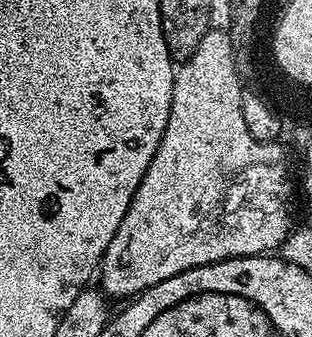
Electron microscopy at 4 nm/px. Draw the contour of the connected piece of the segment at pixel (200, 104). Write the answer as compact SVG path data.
M209 28L208 32L204 34L202 43L198 43L198 51L194 51L194 55L190 55L190 59L176 69L172 110L168 126L162 135L162 143L158 143L158 151L154 155L154 159L150 159L150 167L146 171L146 175L142 175L142 183L138 183L138 191L134 191L134 199L130 203L114 239L110 239L110 245L104 249L104 257L100 260L98 270L98 281L100 277L98 285L109 298L131 299L143 293L144 290L154 287L182 271L190 271L194 267L202 267L235 257L258 257L271 254L281 248L288 234L294 228L294 222L292 222L292 181L288 178L288 153L280 146L279 140L259 141L254 139L254 135L250 135L246 122L242 120L242 103L246 96L246 90L240 86L242 78L235 67L231 35L223 28L216 28Z

